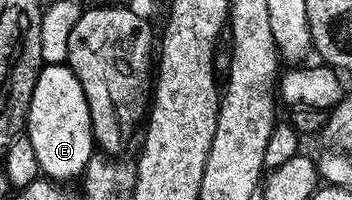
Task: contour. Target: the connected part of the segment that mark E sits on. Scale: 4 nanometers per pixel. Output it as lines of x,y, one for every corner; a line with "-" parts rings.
68,65
43,66
40,79
37,80
36,92
32,99
26,137
31,141
41,172
45,178
59,183
70,183
72,179
81,178
91,159
96,154
94,128
91,121
91,109
79,80

